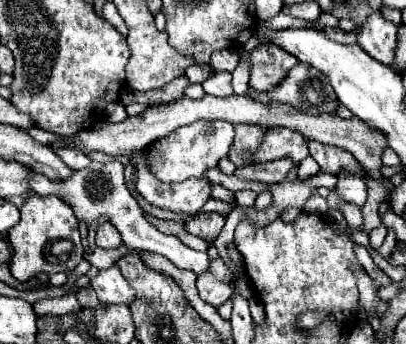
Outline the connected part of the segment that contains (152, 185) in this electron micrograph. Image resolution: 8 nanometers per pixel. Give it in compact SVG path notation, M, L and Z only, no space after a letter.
M145 150L135 152L137 192L153 206L179 214L195 214L211 198L211 182L207 178L189 178L187 182L165 184L153 176L147 166Z

